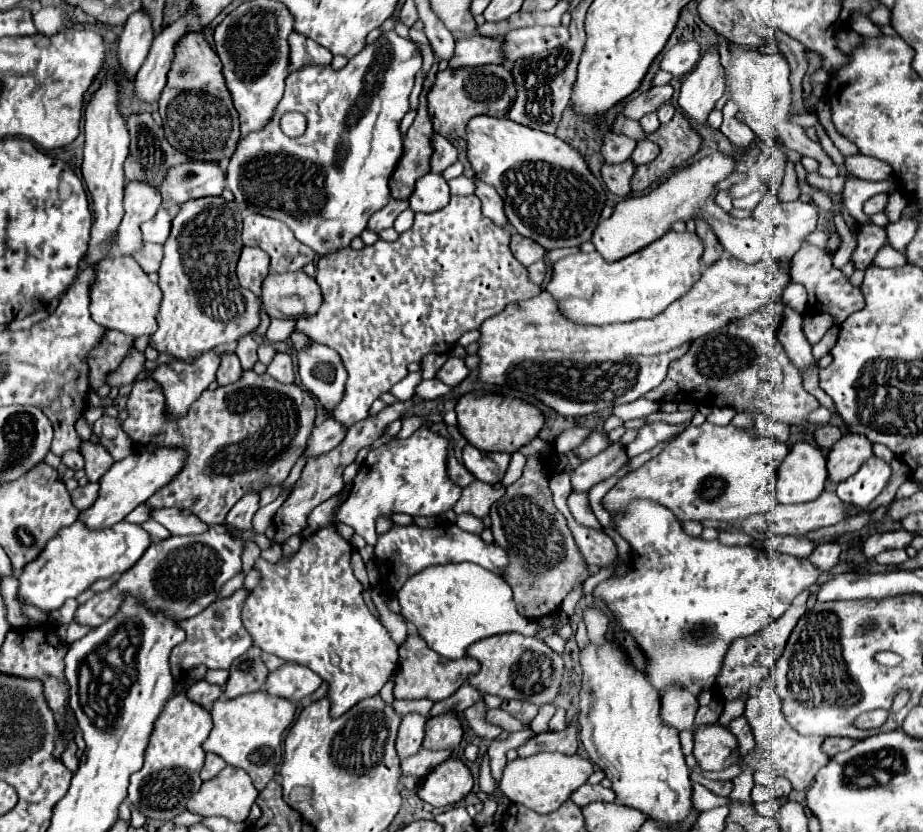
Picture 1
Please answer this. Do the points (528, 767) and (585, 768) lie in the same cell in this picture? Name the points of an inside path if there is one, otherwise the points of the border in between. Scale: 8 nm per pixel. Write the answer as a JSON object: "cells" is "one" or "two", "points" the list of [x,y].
{"cells":"one","points":[[556,765]]}

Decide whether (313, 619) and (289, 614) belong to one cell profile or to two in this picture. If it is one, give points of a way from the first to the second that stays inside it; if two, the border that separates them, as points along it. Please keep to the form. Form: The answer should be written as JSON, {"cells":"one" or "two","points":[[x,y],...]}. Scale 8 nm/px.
{"cells":"one","points":[[301,613]]}

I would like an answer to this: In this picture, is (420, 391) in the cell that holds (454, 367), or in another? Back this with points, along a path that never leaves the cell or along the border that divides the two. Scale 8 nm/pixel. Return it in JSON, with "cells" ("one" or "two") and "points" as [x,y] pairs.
{"cells":"two","points":[[435,379],[440,380],[441,382],[443,382],[443,384],[446,384],[447,386],[450,386],[453,389]]}

